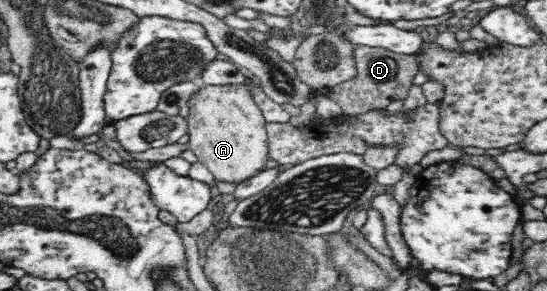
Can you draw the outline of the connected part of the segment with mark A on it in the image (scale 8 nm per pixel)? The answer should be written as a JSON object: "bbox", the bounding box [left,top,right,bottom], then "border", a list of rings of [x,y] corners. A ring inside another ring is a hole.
{"bbox":[187,82,268,183],"border":[[[242,82],[237,84],[202,84],[200,88],[198,88],[194,93],[190,94],[189,100],[187,101],[188,104],[188,117],[187,117],[187,134],[188,139],[190,140],[188,142],[188,148],[194,152],[194,155],[196,156],[196,159],[198,162],[203,163],[213,174],[216,180],[222,180],[222,181],[228,181],[228,182],[234,182],[238,183],[239,181],[244,181],[244,179],[248,179],[249,177],[252,177],[253,175],[256,175],[259,171],[264,170],[266,167],[266,161],[268,161],[268,148],[266,148],[266,139],[268,139],[266,135],[266,130],[264,129],[264,124],[267,122],[265,120],[265,117],[263,116],[262,110],[258,107],[258,104],[253,100],[253,93],[250,91],[249,82]]]}

